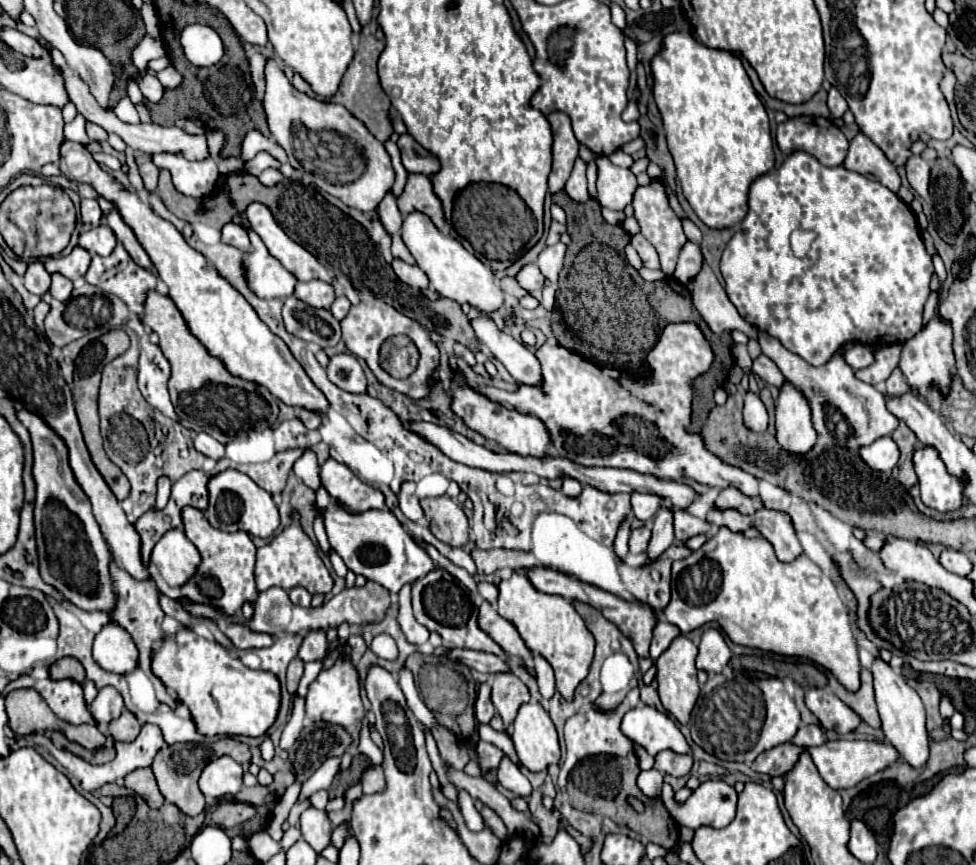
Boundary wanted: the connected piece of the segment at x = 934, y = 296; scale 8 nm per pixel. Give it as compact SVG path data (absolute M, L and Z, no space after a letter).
M938 291L931 292L924 306L922 328L926 325L926 322L928 322L928 320L930 320L930 318L934 316L938 302L939 292Z

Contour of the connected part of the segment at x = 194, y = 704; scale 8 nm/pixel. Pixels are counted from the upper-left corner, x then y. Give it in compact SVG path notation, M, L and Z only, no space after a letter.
M180 628L172 638L164 638L162 644L152 652L152 672L168 690L178 696L182 704L188 706L196 730L204 736L262 736L278 716L280 684L274 674L246 668L238 660L230 658L216 640L196 636L188 628Z

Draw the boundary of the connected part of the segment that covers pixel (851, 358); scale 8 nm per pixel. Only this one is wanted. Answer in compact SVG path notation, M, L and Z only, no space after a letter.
M852 344L850 348L844 350L844 360L854 368L854 370L860 370L860 368L866 368L874 362L874 354L868 346L864 344Z

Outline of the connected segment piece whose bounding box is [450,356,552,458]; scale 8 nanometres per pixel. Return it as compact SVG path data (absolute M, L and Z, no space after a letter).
M450 358L450 366L454 368L454 378L450 382L452 388L452 410L466 422L468 428L476 430L478 434L482 434L488 440L494 440L496 444L500 444L504 450L512 452L512 454L520 454L520 456L534 456L534 458L544 458L548 456L548 446L552 444L548 428L544 426L544 422L540 422L538 418L532 416L524 416L524 414L516 414L514 410L506 410L504 406L490 402L488 398L484 398L482 394L474 392L464 378L460 376L460 372L456 370L456 358Z

